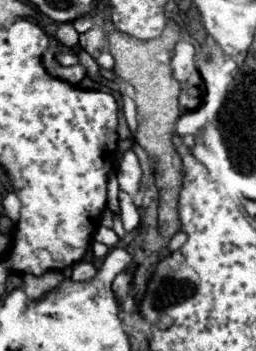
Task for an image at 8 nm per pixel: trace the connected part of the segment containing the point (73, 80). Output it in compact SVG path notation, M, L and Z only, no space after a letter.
M45 66L45 70L47 70L51 76L59 78L59 80L65 80L65 82L69 82L69 84L73 84L73 86L85 76L85 68L83 68L83 66L71 66L71 68Z

